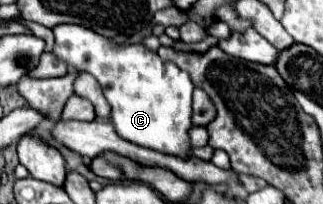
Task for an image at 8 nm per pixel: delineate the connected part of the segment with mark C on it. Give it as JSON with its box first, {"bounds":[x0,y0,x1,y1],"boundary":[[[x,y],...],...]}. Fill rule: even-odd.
{"bounds":[52,24,194,158],"boundary":[[[60,24],[52,28],[56,44],[54,54],[76,70],[92,74],[110,104],[112,124],[118,136],[150,148],[162,154],[188,158],[190,140],[188,130],[192,128],[192,90],[194,84],[188,72],[176,68],[176,64],[164,64],[160,56],[142,44],[118,46],[104,36],[96,36],[90,28],[76,24]]]}

